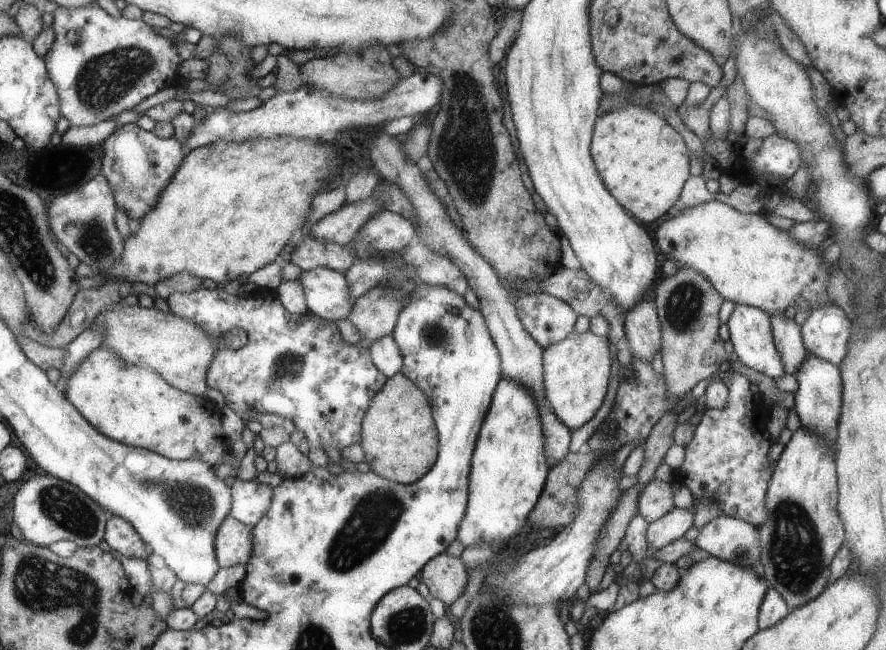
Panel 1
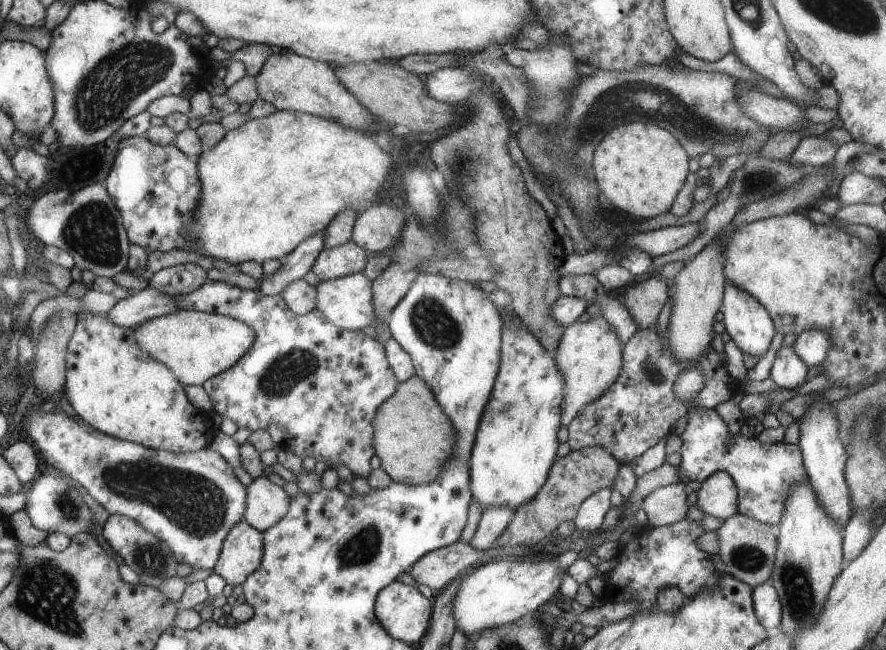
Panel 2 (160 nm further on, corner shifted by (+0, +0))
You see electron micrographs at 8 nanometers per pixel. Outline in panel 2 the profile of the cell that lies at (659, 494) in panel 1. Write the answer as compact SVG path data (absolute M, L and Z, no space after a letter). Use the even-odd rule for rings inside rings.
M683 482L664 486L648 494L640 505L648 516L649 527L666 527L679 523L688 514L688 492Z

